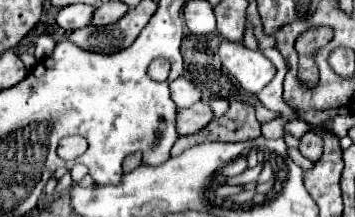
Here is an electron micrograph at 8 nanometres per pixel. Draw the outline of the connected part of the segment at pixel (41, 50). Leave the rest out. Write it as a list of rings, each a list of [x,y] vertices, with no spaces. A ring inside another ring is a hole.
[[[45,32],[41,33],[35,44],[35,58],[43,60],[45,56],[49,56],[53,52],[53,48],[55,48],[55,41],[52,37]]]

